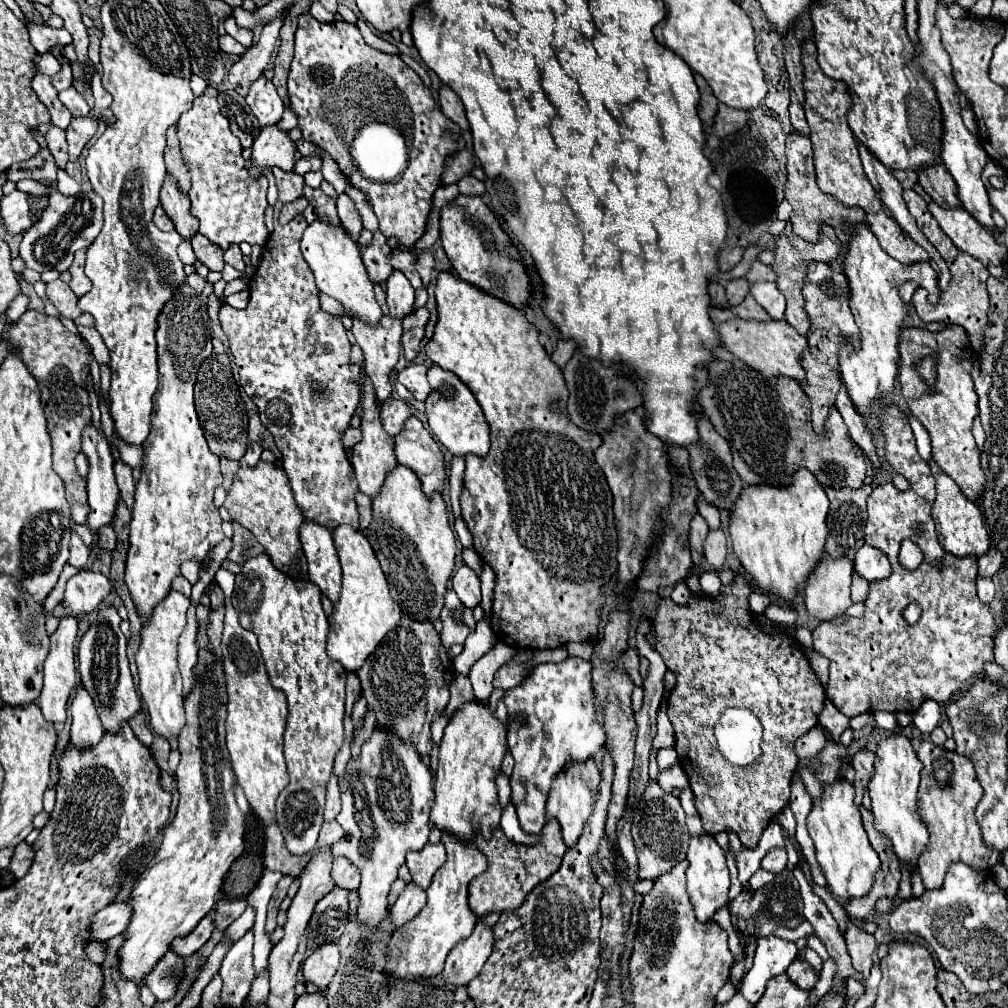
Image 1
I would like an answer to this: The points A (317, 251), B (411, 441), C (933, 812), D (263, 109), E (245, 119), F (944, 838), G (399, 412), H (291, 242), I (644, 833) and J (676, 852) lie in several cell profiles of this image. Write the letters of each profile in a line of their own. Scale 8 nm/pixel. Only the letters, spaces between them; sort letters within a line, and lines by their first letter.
A
B
C F
D
E
G
H
I J

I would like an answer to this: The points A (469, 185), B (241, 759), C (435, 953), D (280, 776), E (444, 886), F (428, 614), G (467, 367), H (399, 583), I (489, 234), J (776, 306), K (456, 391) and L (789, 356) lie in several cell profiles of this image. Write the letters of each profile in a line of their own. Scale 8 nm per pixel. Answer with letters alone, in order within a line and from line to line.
A
B D
C E
F H
G
I
J
K
L

